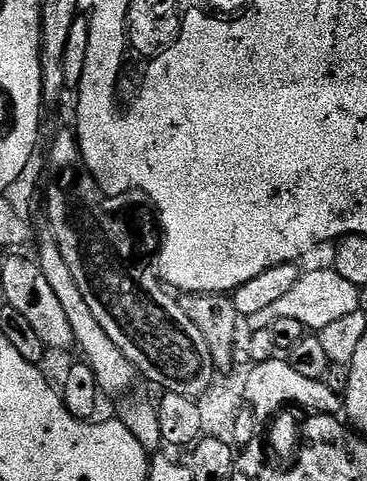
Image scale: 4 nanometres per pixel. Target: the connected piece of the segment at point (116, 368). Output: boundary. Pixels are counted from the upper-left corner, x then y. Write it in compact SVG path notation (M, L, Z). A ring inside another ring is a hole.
M46 234L38 244L36 253L38 265L44 270L44 278L52 285L52 291L56 293L56 299L60 301L60 307L64 309L64 314L68 318L68 323L72 325L72 334L77 351L82 351L81 359L90 367L92 374L96 374L98 387L103 393L114 396L117 392L122 392L136 377L136 369L128 362L128 358L104 334L104 326L96 322L96 317L92 315L92 309L88 307L88 302L84 302L84 294L80 294L80 286L76 286L76 278L72 278L72 270L68 270L68 262L64 262L64 254L60 254L60 246L54 241L54 237Z

